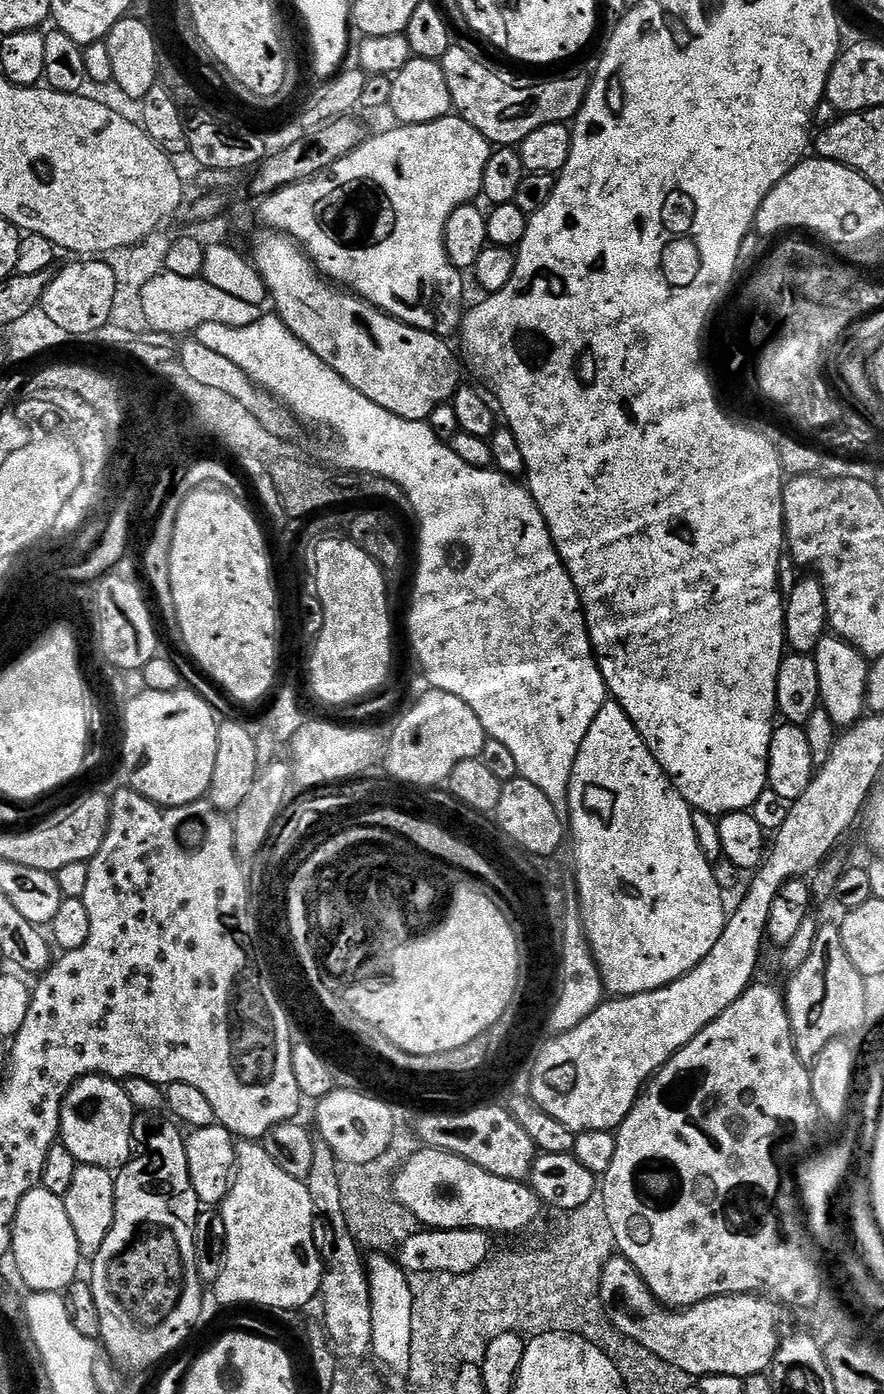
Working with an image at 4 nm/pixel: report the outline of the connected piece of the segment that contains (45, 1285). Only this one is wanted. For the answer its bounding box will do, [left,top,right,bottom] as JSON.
[10,1187,82,1294]

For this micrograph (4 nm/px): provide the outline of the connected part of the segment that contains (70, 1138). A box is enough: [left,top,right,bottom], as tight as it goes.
[59,1076,137,1170]

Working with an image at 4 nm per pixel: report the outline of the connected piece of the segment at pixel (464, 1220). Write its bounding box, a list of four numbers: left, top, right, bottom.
[394,1147,542,1232]

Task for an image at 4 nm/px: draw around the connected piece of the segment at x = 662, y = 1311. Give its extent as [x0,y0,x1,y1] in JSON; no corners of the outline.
[600,1255,782,1378]

